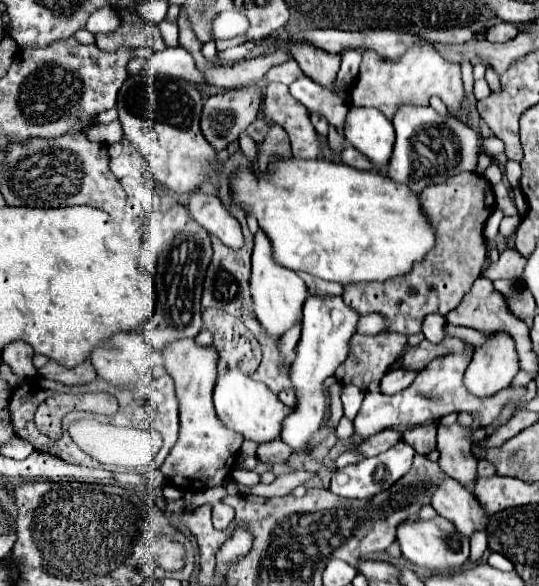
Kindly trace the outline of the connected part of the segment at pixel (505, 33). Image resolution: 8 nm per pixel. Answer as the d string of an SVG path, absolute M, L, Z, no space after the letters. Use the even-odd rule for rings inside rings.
M499 22L499 24L493 24L487 32L485 32L485 38L489 42L507 42L511 38L515 38L517 34L517 26L515 24L509 24L509 22Z

